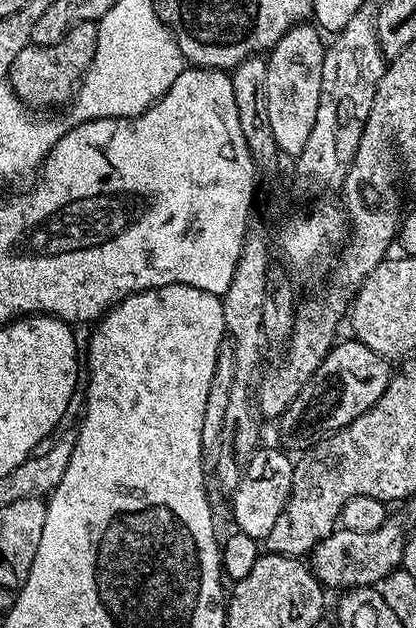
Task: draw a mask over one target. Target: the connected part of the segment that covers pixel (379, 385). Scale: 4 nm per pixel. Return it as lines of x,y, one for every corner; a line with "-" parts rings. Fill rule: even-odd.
348,339
332,346
317,371
279,418
282,446
306,451
329,434
347,426
384,394
393,369
390,362
360,341

